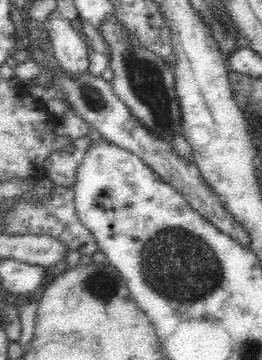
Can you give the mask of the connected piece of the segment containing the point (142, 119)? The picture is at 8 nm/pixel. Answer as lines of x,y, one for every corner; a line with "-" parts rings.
117,16
102,19
97,31
108,48
108,66
114,75
109,84
114,94
127,106
132,118
139,122
140,126
143,124
150,134
172,143
175,136
182,135
183,132
182,109
175,86
175,69
158,53
142,45
134,37
134,33
128,27
124,27
124,23
120,23

